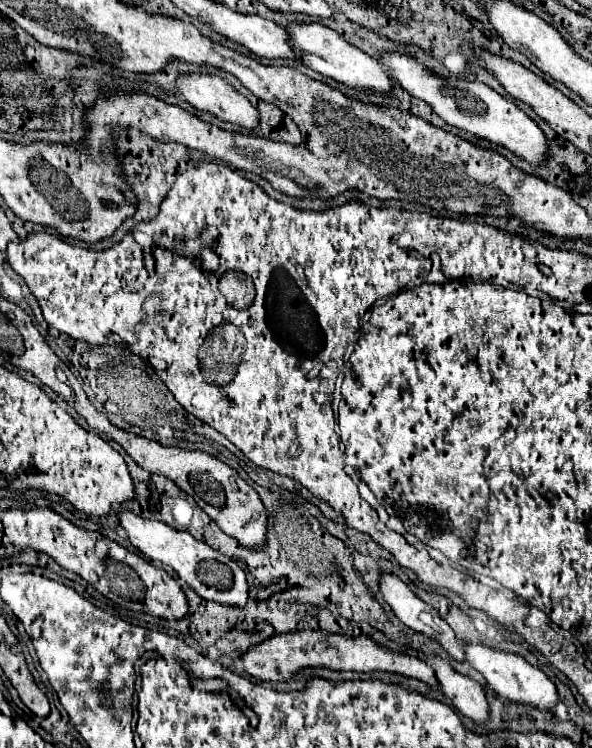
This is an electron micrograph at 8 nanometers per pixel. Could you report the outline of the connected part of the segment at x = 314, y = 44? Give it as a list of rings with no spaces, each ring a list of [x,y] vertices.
[[[290,23],[284,29],[290,35],[290,43],[294,43],[294,51],[298,51],[298,55],[302,55],[302,61],[306,67],[322,73],[324,77],[340,81],[348,87],[374,89],[374,91],[384,91],[384,93],[388,93],[392,89],[390,77],[376,63],[376,59],[372,59],[370,55],[366,55],[358,47],[350,45],[336,31],[332,31],[320,23]]]

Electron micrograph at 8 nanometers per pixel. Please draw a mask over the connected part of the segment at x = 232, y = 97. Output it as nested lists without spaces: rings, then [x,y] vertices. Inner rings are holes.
[[[182,73],[176,77],[176,89],[182,99],[186,99],[190,105],[194,105],[200,111],[208,111],[216,115],[222,121],[230,121],[236,125],[244,125],[248,129],[254,129],[258,125],[258,111],[250,105],[250,101],[240,95],[226,79],[218,75],[206,75],[206,73]]]

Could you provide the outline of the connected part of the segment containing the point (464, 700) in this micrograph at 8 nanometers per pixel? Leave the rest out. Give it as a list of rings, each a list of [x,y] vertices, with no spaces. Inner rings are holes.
[[[438,655],[428,657],[428,663],[436,673],[440,691],[452,701],[452,705],[474,723],[484,723],[488,719],[488,703],[480,683],[472,681],[466,675],[460,675],[450,667],[448,661]]]

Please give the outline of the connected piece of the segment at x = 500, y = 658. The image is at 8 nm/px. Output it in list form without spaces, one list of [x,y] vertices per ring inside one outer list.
[[[462,643],[462,649],[466,653],[466,661],[476,671],[482,673],[486,683],[500,697],[508,697],[510,701],[516,701],[516,703],[524,703],[524,705],[554,711],[554,703],[558,699],[556,685],[538,667],[530,665],[524,657],[520,657],[518,653],[506,653],[506,651],[500,651],[496,647],[488,647],[488,645],[482,645],[482,643]]]

